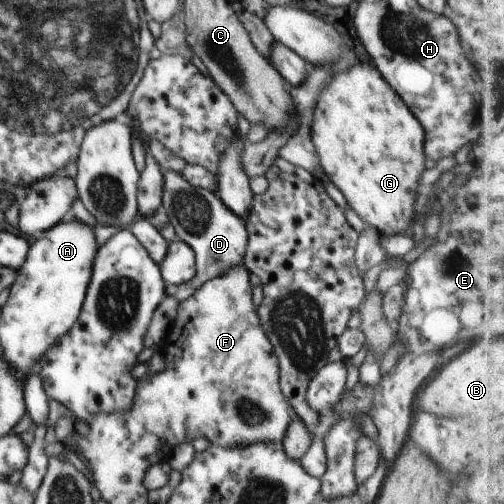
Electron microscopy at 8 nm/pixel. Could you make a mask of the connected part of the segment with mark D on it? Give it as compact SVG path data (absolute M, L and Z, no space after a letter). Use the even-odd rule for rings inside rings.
M162 169L164 192L162 209L174 226L177 238L192 247L195 252L196 276L180 286L167 285L166 297L174 296L178 301L190 298L208 280L224 276L232 266L242 266L248 246L248 231L245 220L238 218L217 193L188 184L181 174Z

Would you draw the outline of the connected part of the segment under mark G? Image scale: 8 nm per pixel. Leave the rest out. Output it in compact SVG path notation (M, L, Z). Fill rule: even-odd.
M358 61L356 66L330 77L332 82L322 90L310 124L311 140L316 148L319 164L330 182L342 192L348 206L378 234L395 236L414 224L415 204L419 180L426 170L424 160L424 129L410 112L406 103L388 86L373 64Z

